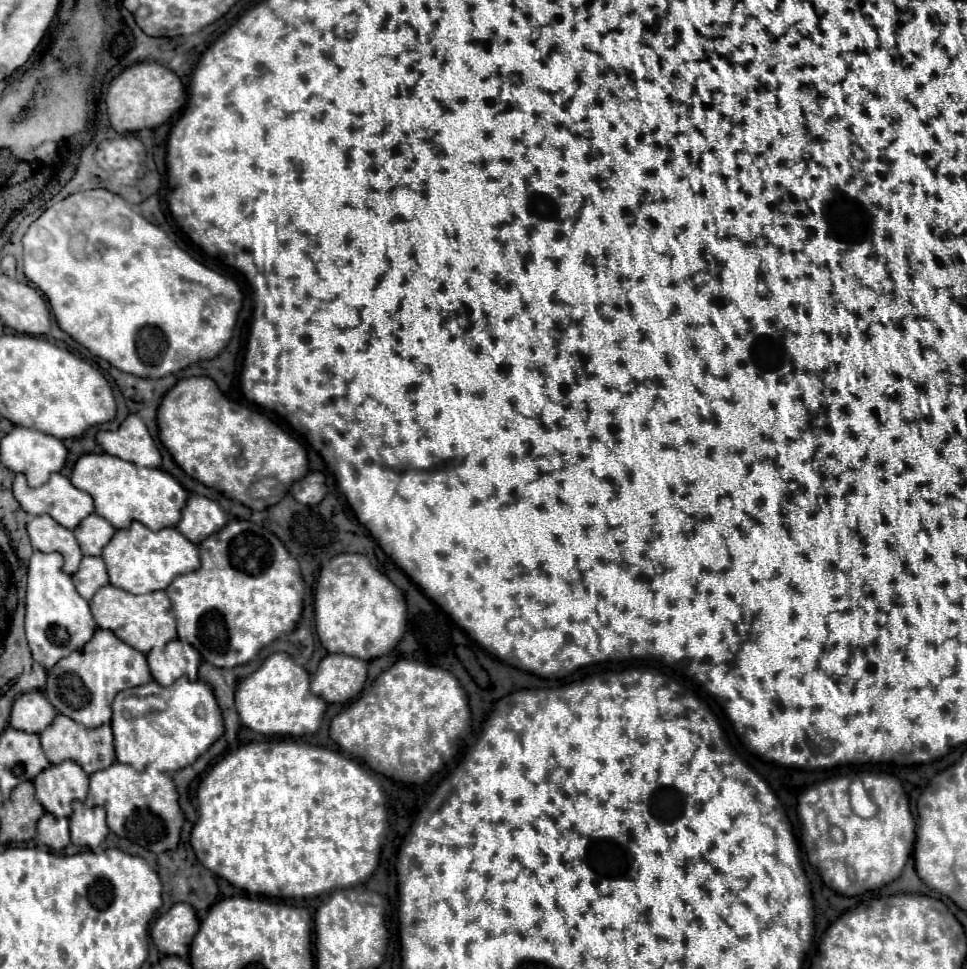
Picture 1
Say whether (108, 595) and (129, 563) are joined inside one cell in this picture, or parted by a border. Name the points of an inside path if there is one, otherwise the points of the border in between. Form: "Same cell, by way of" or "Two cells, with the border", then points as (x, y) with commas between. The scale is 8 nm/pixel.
Two cells, with the border (109, 584), (115, 585), (116, 587), (120, 587), (120, 589), (124, 589), (124, 591), (135, 593), (136, 595), (152, 593), (152, 591), (166, 590)

